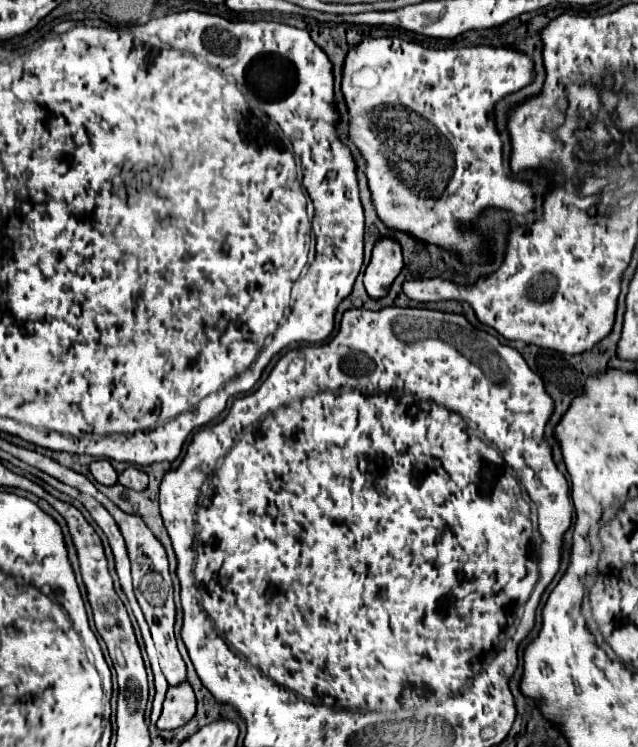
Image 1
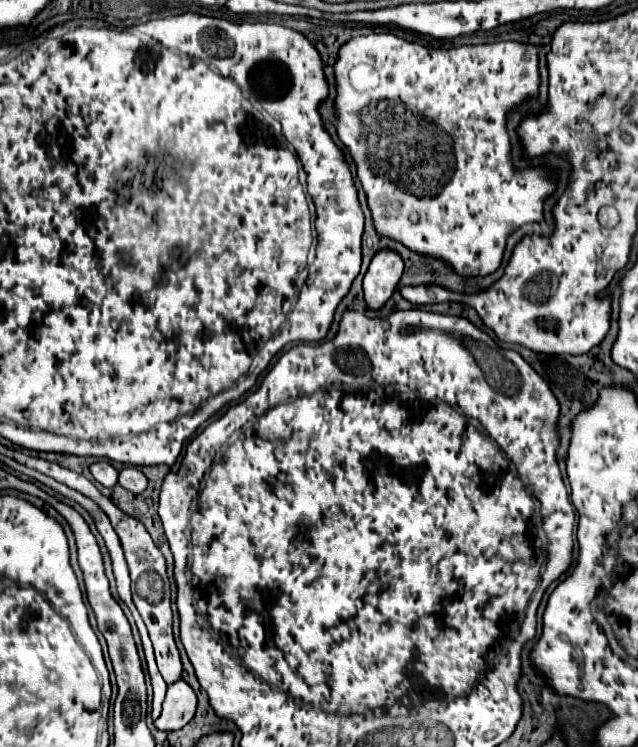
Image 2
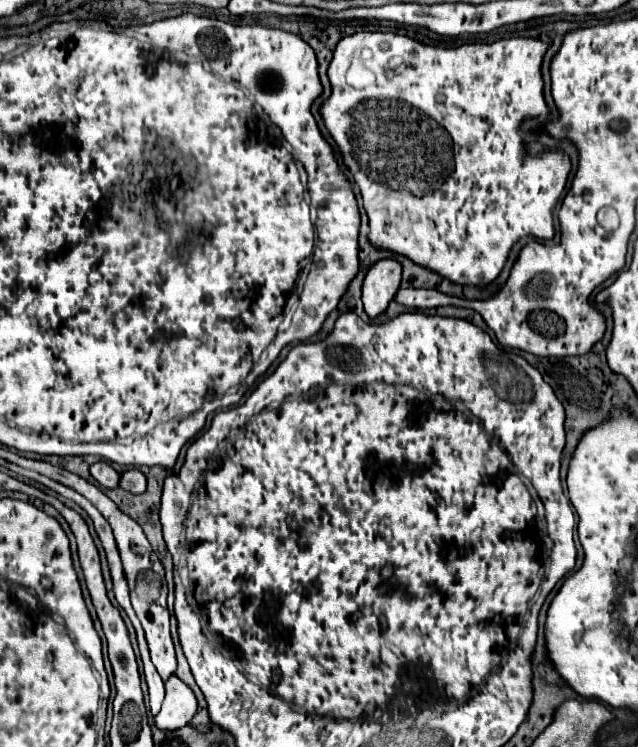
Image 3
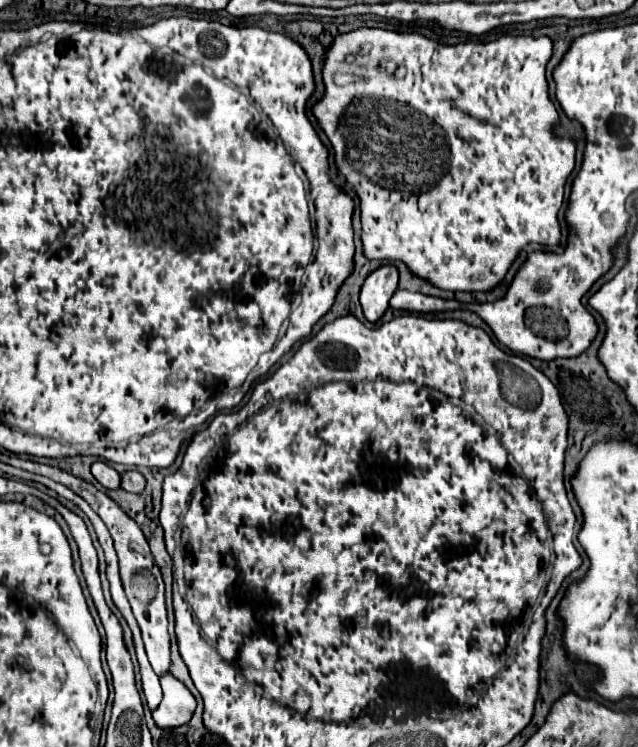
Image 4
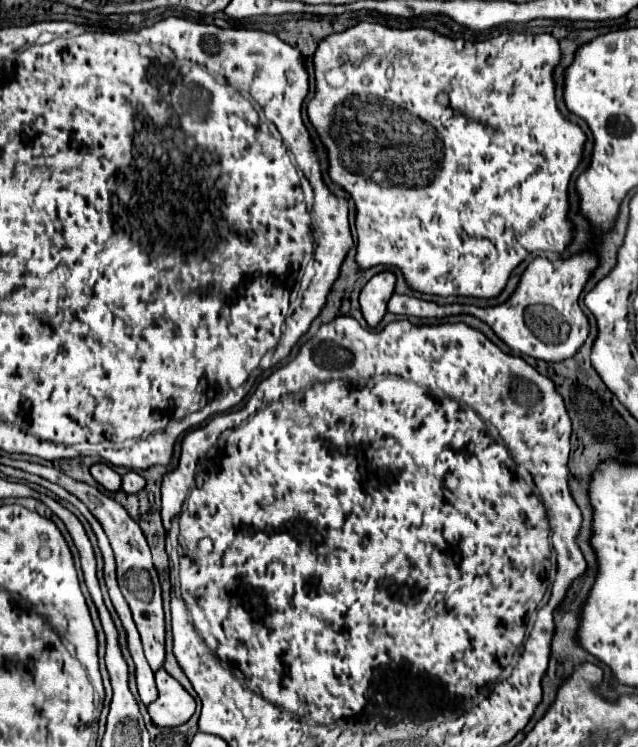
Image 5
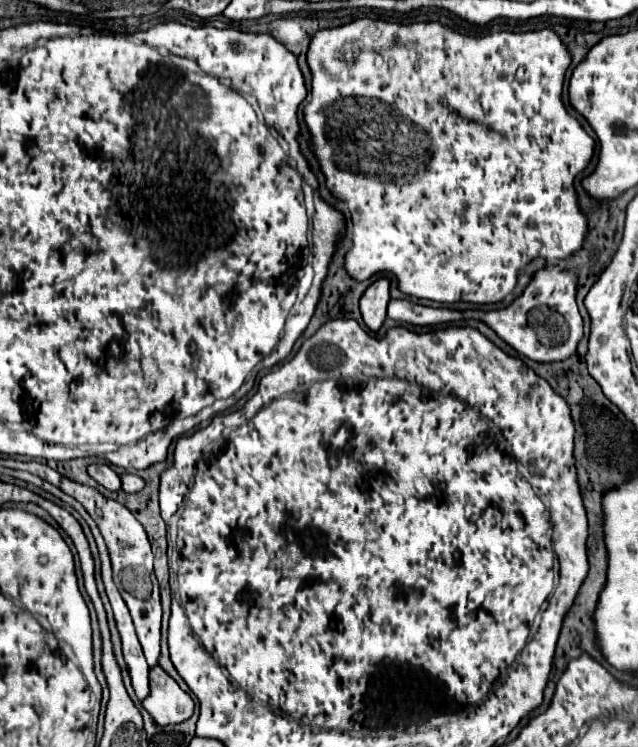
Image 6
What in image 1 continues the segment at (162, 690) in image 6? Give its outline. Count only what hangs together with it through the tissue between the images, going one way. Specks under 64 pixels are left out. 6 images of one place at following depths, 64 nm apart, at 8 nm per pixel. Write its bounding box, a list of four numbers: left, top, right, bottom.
[156,682,196,730]

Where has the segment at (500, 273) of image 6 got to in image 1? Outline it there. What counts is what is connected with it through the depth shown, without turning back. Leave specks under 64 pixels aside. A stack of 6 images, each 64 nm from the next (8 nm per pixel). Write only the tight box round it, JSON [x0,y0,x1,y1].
[342,38,534,264]

